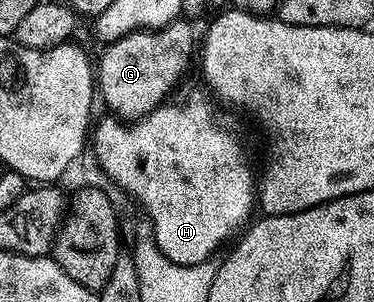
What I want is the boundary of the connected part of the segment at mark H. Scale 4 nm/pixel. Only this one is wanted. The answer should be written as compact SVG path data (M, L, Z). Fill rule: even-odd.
M194 102L191 106L170 106L163 104L157 110L153 110L146 118L141 118L135 123L127 124L113 116L106 116L102 124L95 127L92 136L92 152L98 157L100 165L110 179L124 190L131 199L136 198L146 209L146 214L150 217L150 222L154 225L152 237L154 242L166 256L181 266L195 266L200 262L207 261L211 257L210 253L217 248L221 242L226 241L242 225L246 217L250 214L250 209L256 206L256 174L250 171L250 166L246 163L246 158L242 155L242 150L238 147L238 142L226 130L221 130L214 123L214 118L210 115L210 110L202 102Z

